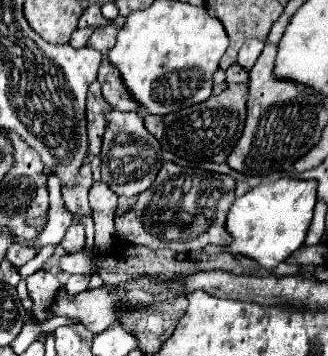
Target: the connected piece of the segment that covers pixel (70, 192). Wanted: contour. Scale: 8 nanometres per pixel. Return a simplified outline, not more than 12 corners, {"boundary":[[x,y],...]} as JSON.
{"boundary":[[92,182],[62,186],[68,212],[92,216],[88,190]]}

